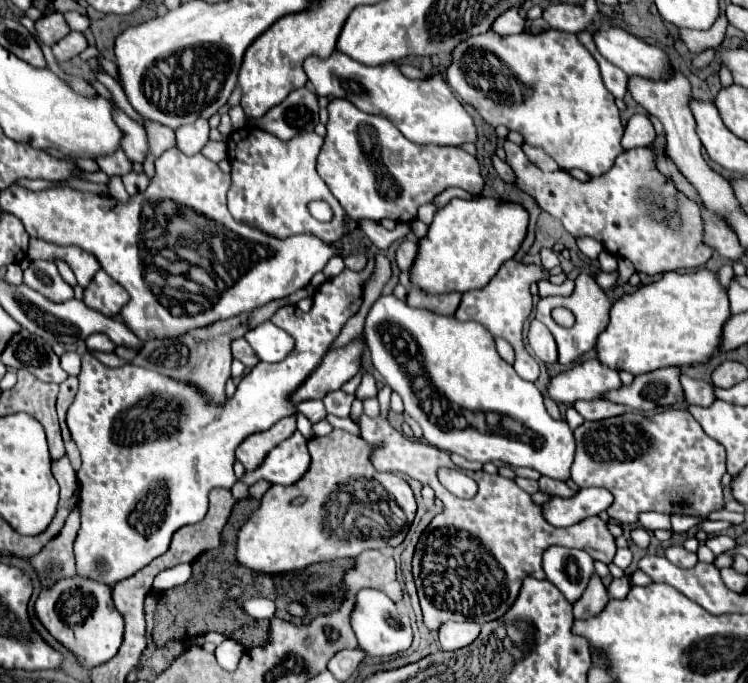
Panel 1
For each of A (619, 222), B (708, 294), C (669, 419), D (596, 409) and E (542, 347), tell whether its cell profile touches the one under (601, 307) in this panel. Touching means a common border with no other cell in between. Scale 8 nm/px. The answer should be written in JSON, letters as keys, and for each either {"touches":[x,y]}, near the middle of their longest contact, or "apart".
{"A":"apart","B":{"touches":[605,329]},"C":"apart","D":"apart","E":{"touches":[550,333]}}

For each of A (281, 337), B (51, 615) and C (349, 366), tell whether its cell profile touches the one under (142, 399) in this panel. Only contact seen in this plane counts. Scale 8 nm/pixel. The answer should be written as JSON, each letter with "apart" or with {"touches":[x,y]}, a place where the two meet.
{"A":{"touches":[290,335]},"B":{"touches":[94,579]},"C":{"touches":[307,377]}}

